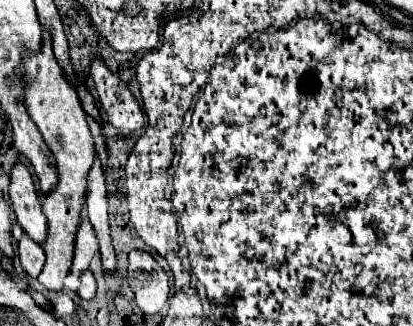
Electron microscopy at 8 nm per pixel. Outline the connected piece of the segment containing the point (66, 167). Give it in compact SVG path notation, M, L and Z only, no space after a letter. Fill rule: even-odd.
M43 29L43 49L37 55L25 53L25 63L23 63L23 75L27 81L25 87L25 103L29 109L31 119L39 127L47 147L53 151L57 159L57 169L59 169L59 185L55 191L51 191L45 201L43 201L43 213L49 223L49 233L45 239L45 253L47 261L45 267L39 275L39 281L51 289L59 291L63 289L63 279L69 273L71 261L73 261L73 249L75 249L75 235L81 223L81 211L85 205L85 197L89 193L87 177L95 159L93 151L93 137L87 127L87 115L83 113L83 107L79 105L79 97L75 97L75 89L67 85L67 77L63 77L59 63L55 61L53 47L51 47L51 37Z

